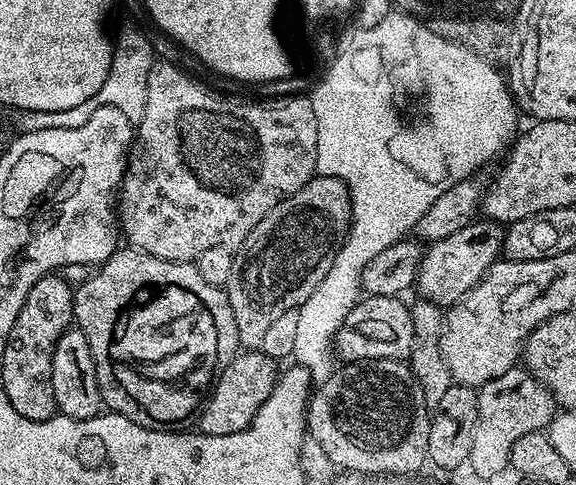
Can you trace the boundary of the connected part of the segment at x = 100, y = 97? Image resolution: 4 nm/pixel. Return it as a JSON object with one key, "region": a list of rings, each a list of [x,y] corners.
{"region":[[[130,25],[124,26],[119,33],[116,33],[113,42],[114,54],[108,71],[108,79],[104,79],[104,87],[100,87],[100,91],[96,91],[94,97],[90,97],[76,107],[41,114],[41,128],[75,129],[84,123],[88,123],[88,119],[102,105],[111,105],[120,111],[124,111],[124,115],[128,115],[128,119],[132,123],[141,121],[144,115],[144,103],[148,99],[148,71],[152,71],[156,60],[154,45],[140,30],[133,29]]]}

